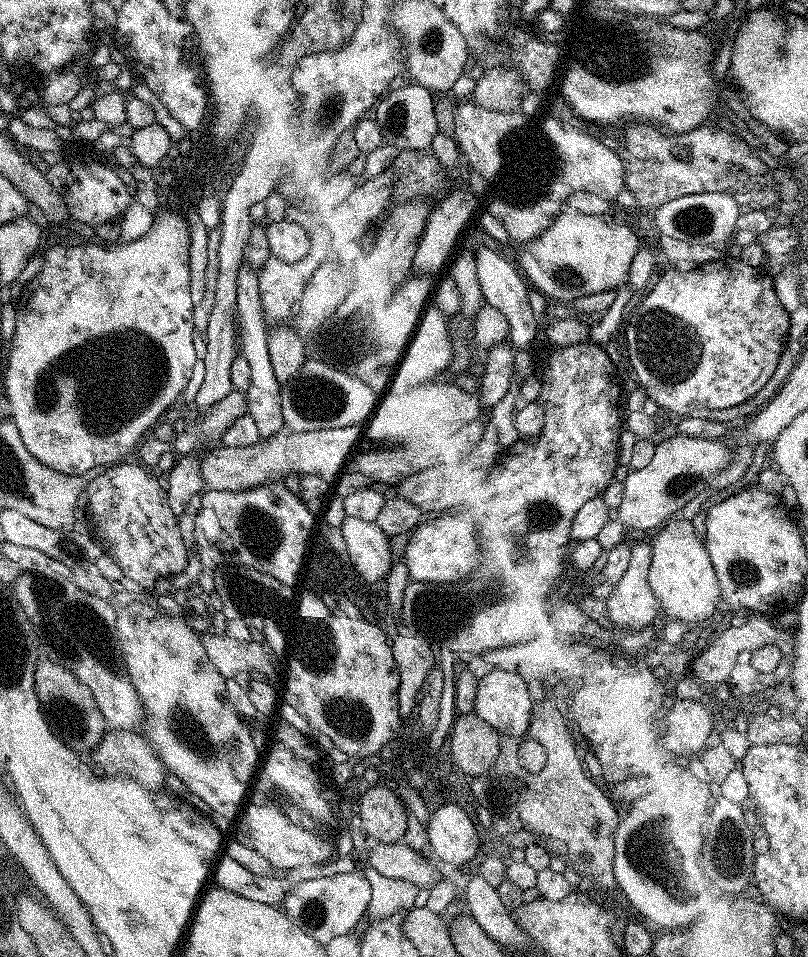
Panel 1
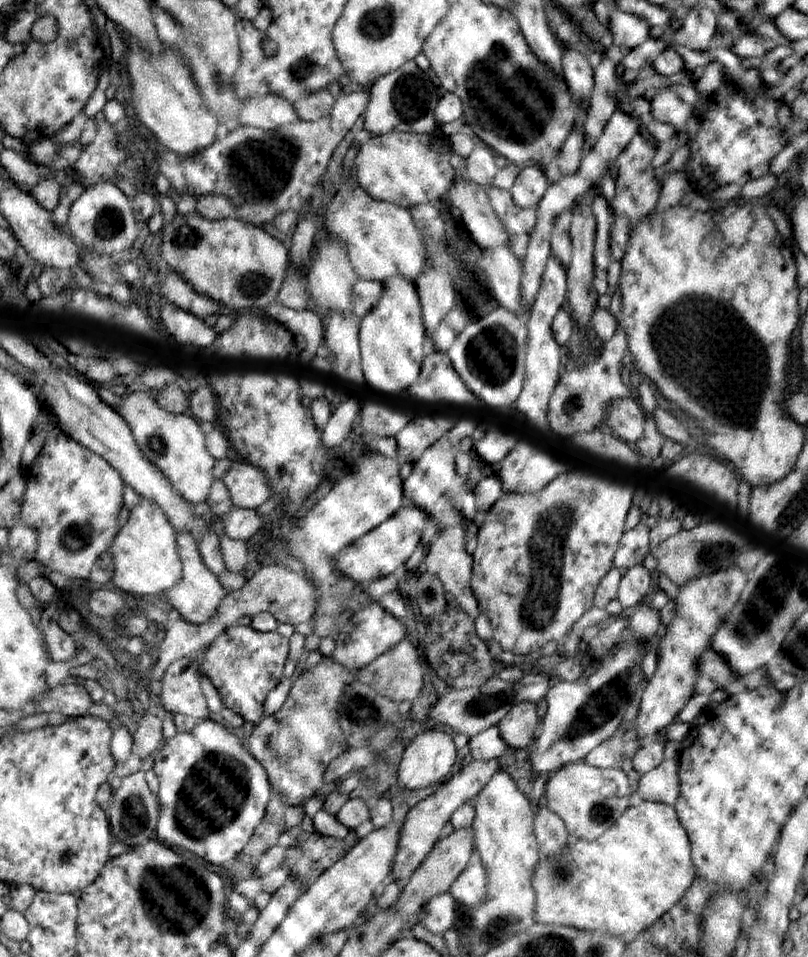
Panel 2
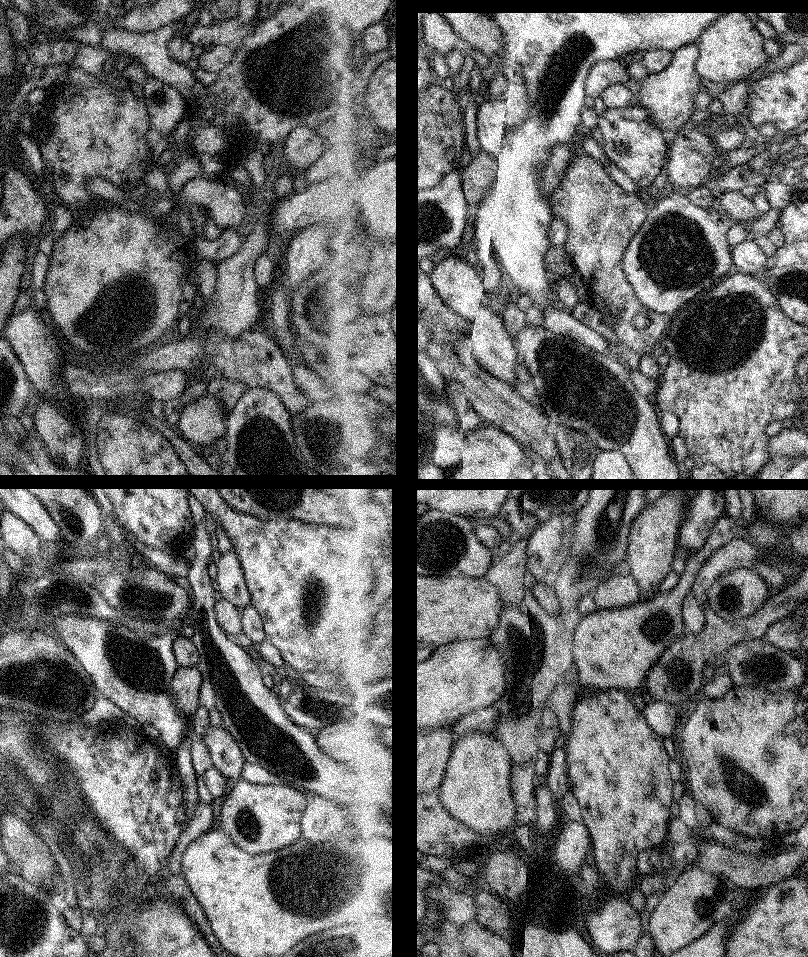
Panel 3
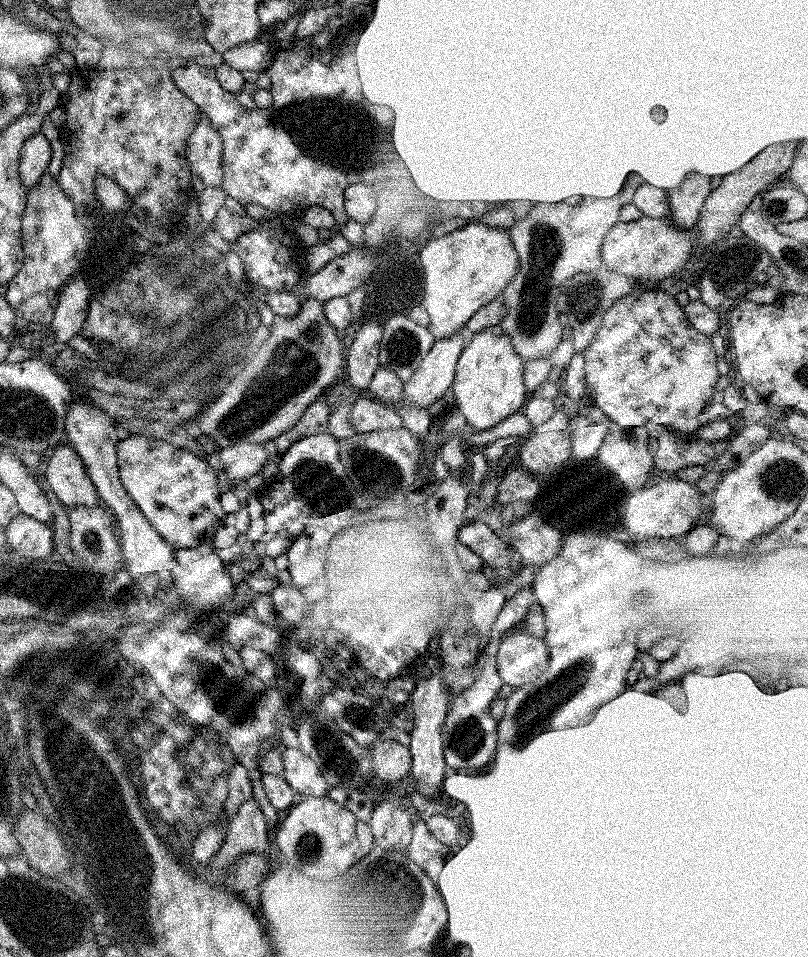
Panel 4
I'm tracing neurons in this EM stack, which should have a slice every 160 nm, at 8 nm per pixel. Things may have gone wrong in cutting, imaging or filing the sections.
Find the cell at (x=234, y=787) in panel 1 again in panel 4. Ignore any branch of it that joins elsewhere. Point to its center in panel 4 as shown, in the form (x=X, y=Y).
(x=299, y=771)

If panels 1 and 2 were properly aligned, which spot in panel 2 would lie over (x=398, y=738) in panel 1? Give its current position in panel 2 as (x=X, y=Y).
(x=480, y=645)

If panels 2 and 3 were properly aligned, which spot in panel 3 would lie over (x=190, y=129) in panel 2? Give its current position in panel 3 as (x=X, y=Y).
(x=655, y=520)

